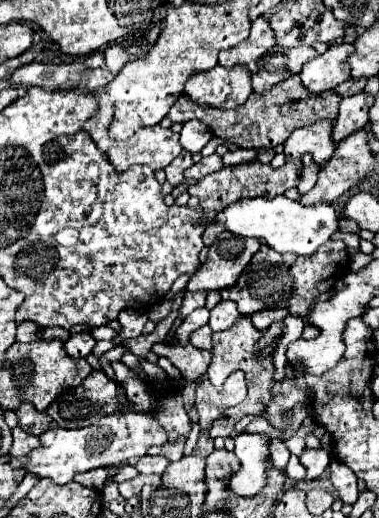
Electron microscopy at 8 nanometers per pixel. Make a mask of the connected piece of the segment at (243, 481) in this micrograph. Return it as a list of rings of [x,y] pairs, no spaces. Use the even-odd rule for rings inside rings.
[[[240,433],[236,439],[236,457],[240,459],[240,471],[230,479],[230,489],[238,495],[250,497],[256,495],[266,483],[266,461],[270,459],[270,437],[268,435],[250,435]]]

